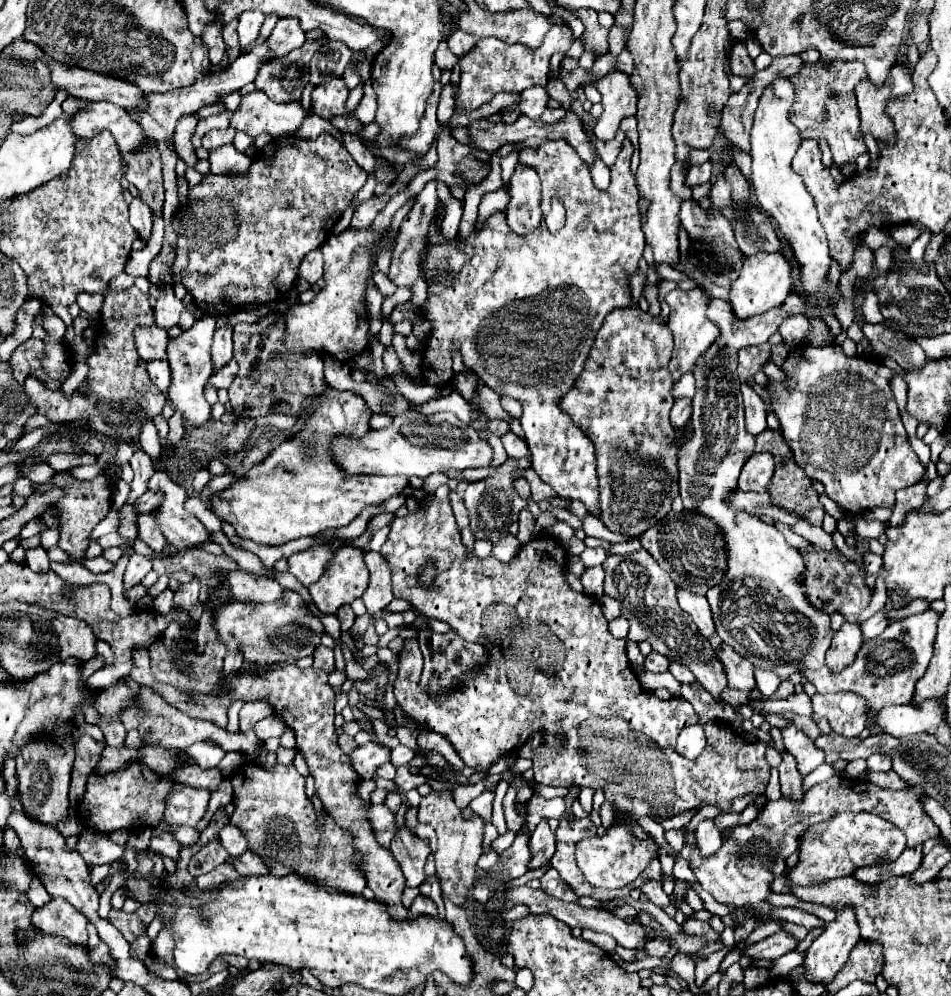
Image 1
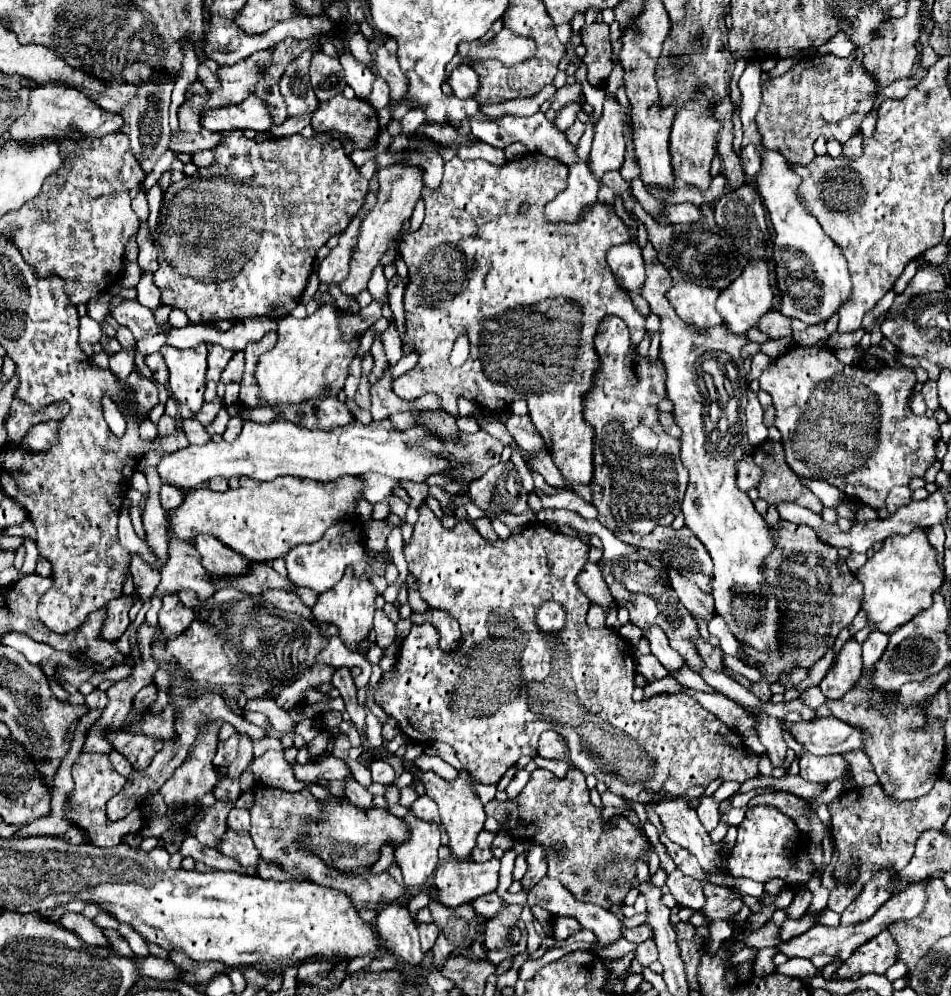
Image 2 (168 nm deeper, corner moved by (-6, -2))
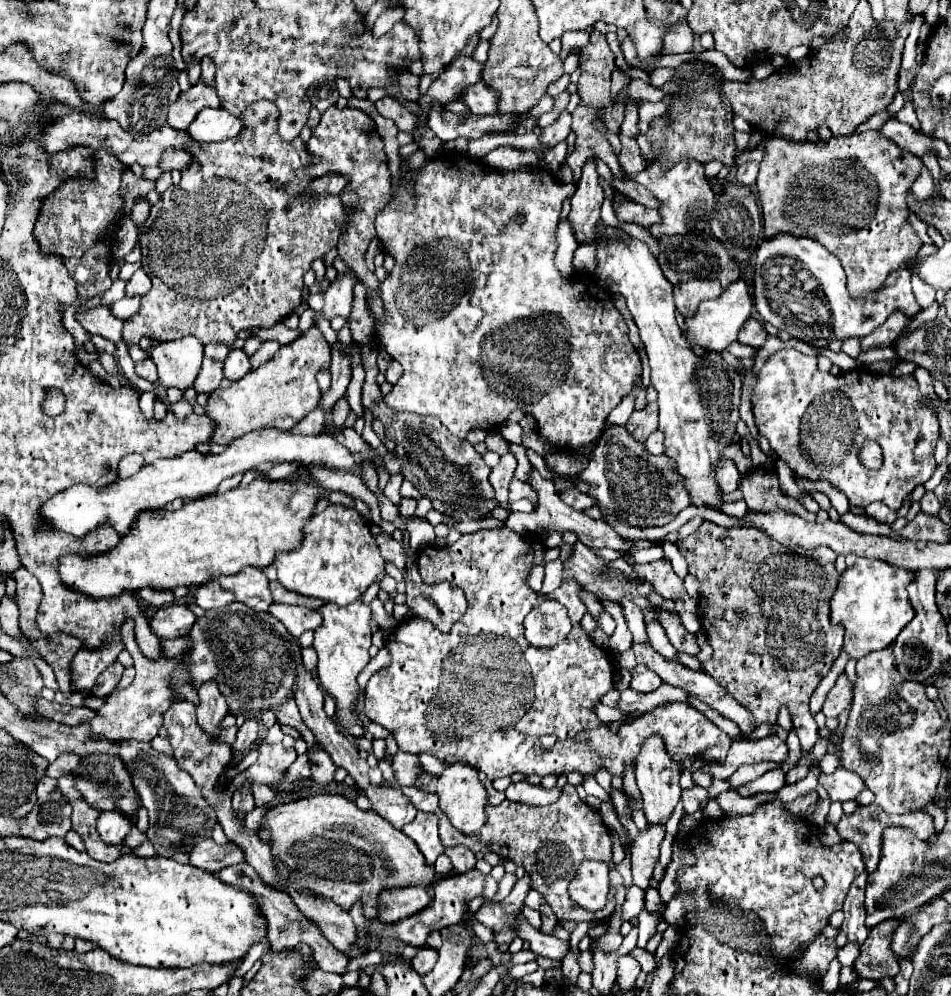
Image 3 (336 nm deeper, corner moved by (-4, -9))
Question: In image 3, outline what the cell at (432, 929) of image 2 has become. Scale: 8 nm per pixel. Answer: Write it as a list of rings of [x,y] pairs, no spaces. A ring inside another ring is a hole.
[[[423,946],[419,952],[417,952],[417,956],[411,960],[413,962],[413,968],[419,972],[419,974],[427,974],[429,970],[433,970],[433,966],[435,966],[435,962],[437,962],[437,950],[433,950],[433,948],[429,948],[429,946]]]

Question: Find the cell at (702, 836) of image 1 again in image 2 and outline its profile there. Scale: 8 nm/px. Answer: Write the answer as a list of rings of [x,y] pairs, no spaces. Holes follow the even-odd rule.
[[[701,797],[695,811],[697,811],[699,821],[703,823],[703,827],[707,831],[713,831],[717,827],[717,823],[719,823],[719,803],[713,797]]]

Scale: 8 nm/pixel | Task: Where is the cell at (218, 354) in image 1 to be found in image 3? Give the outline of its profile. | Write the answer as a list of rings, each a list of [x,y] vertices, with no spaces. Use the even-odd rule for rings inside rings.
[[[205,358],[201,372],[197,376],[197,382],[193,384],[193,388],[203,394],[203,392],[213,392],[219,388],[219,382],[223,378],[223,362],[221,360],[213,360],[213,358]]]

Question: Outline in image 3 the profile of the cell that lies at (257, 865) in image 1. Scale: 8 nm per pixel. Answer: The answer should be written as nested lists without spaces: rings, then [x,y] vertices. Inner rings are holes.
[[[213,838],[201,840],[191,850],[191,860],[189,860],[191,866],[209,870],[213,874],[225,866],[239,864],[239,862],[245,862],[245,852],[235,842],[227,842],[227,844],[219,846],[213,842]]]

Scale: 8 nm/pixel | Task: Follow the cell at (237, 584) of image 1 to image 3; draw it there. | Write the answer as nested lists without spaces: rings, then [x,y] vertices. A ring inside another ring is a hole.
[[[271,604],[269,612],[287,624],[287,630],[293,636],[301,636],[307,630],[315,630],[321,624],[321,616],[315,610],[305,610],[301,606],[289,606],[289,604]]]

